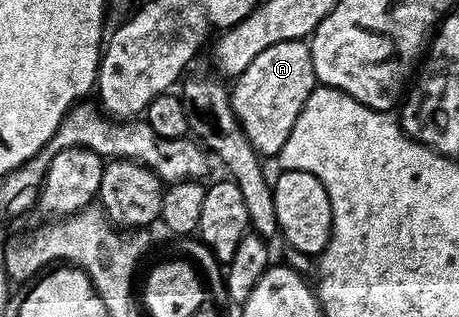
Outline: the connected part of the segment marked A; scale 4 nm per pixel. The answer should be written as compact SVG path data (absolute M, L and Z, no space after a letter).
M304 40L278 42L267 50L262 50L240 76L235 77L231 85L232 109L246 134L250 138L250 146L264 158L275 158L282 146L286 146L286 138L290 138L290 130L294 130L294 122L298 122L298 114L302 114L302 106L306 106L306 98L318 86L314 74L312 49Z

